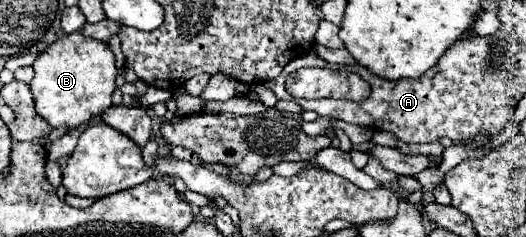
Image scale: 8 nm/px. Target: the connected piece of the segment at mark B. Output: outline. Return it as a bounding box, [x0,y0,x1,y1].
[31,30,119,128]

